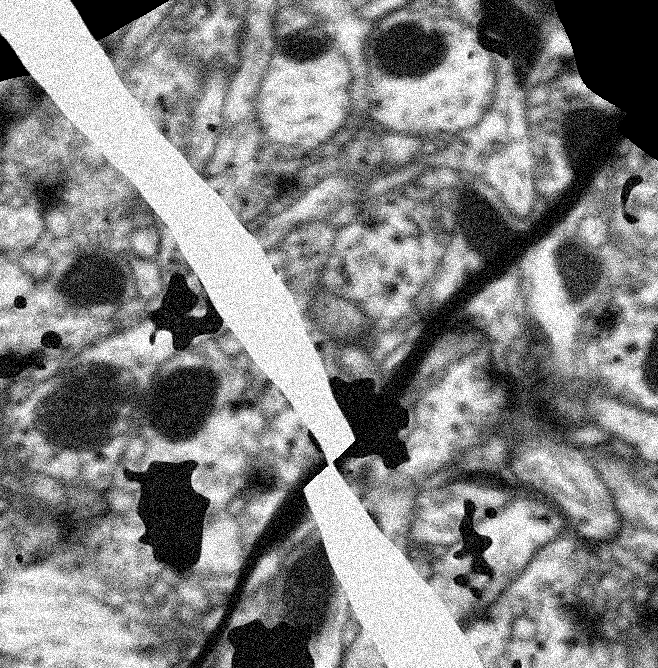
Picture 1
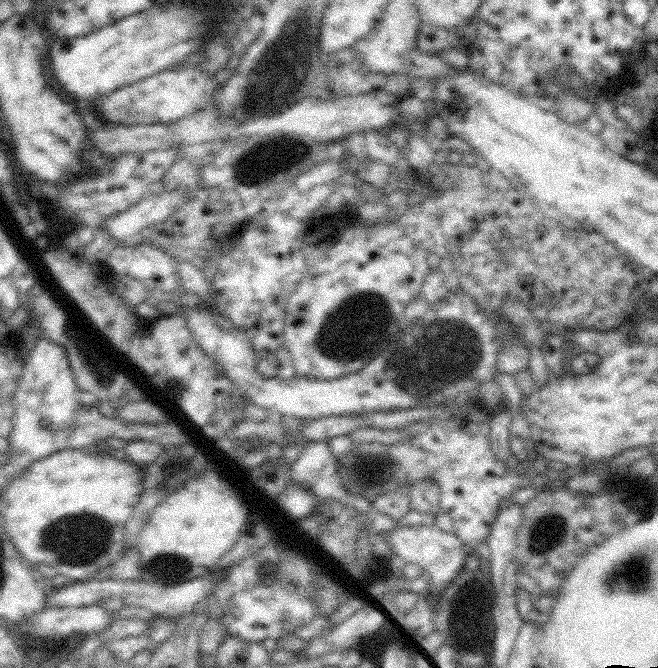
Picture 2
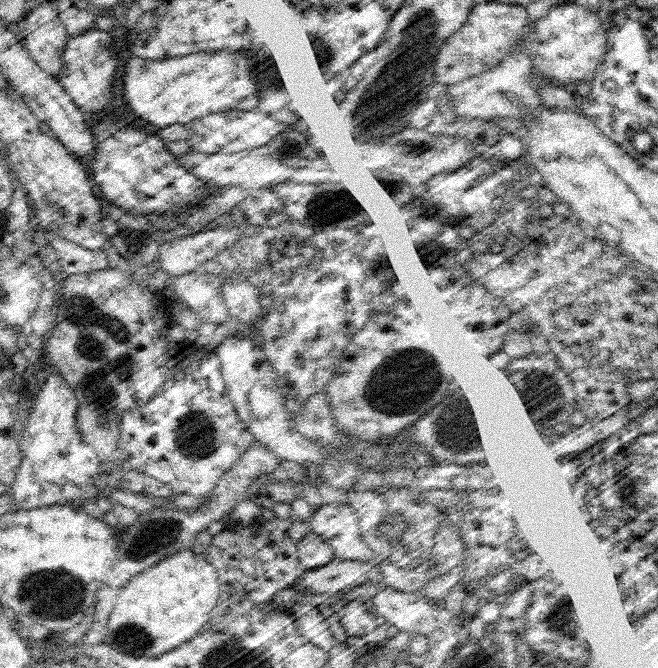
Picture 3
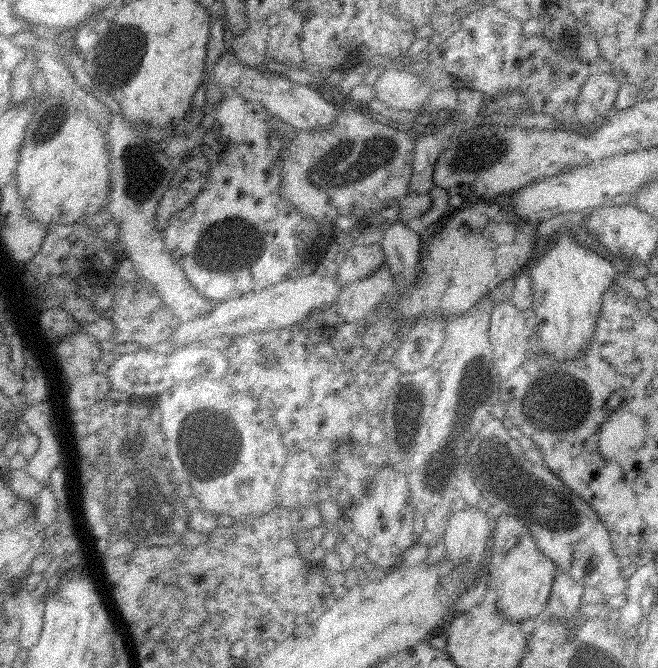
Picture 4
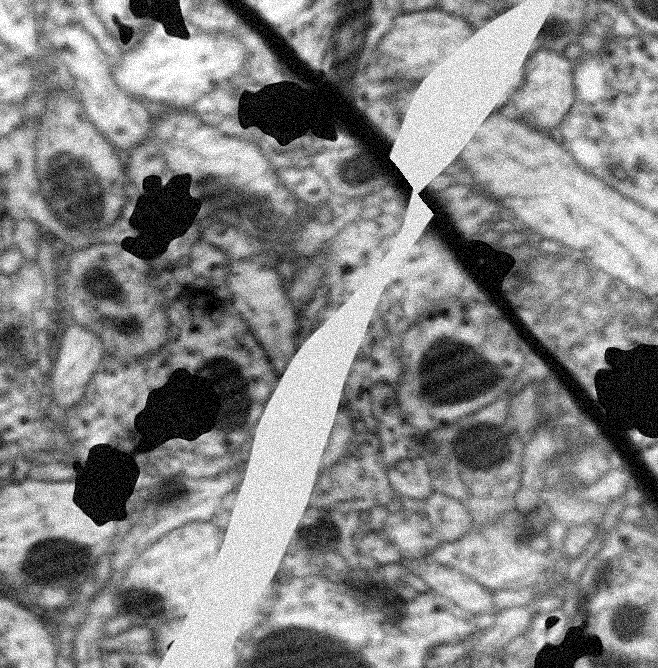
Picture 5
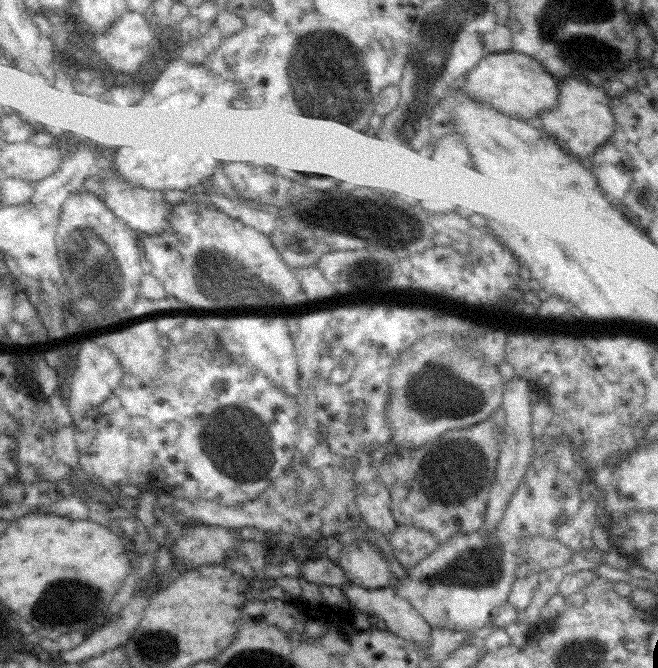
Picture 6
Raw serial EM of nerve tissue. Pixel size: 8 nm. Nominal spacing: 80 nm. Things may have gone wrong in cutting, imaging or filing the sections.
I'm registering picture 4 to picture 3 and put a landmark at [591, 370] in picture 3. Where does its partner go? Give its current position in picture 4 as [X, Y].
[165, 573]

